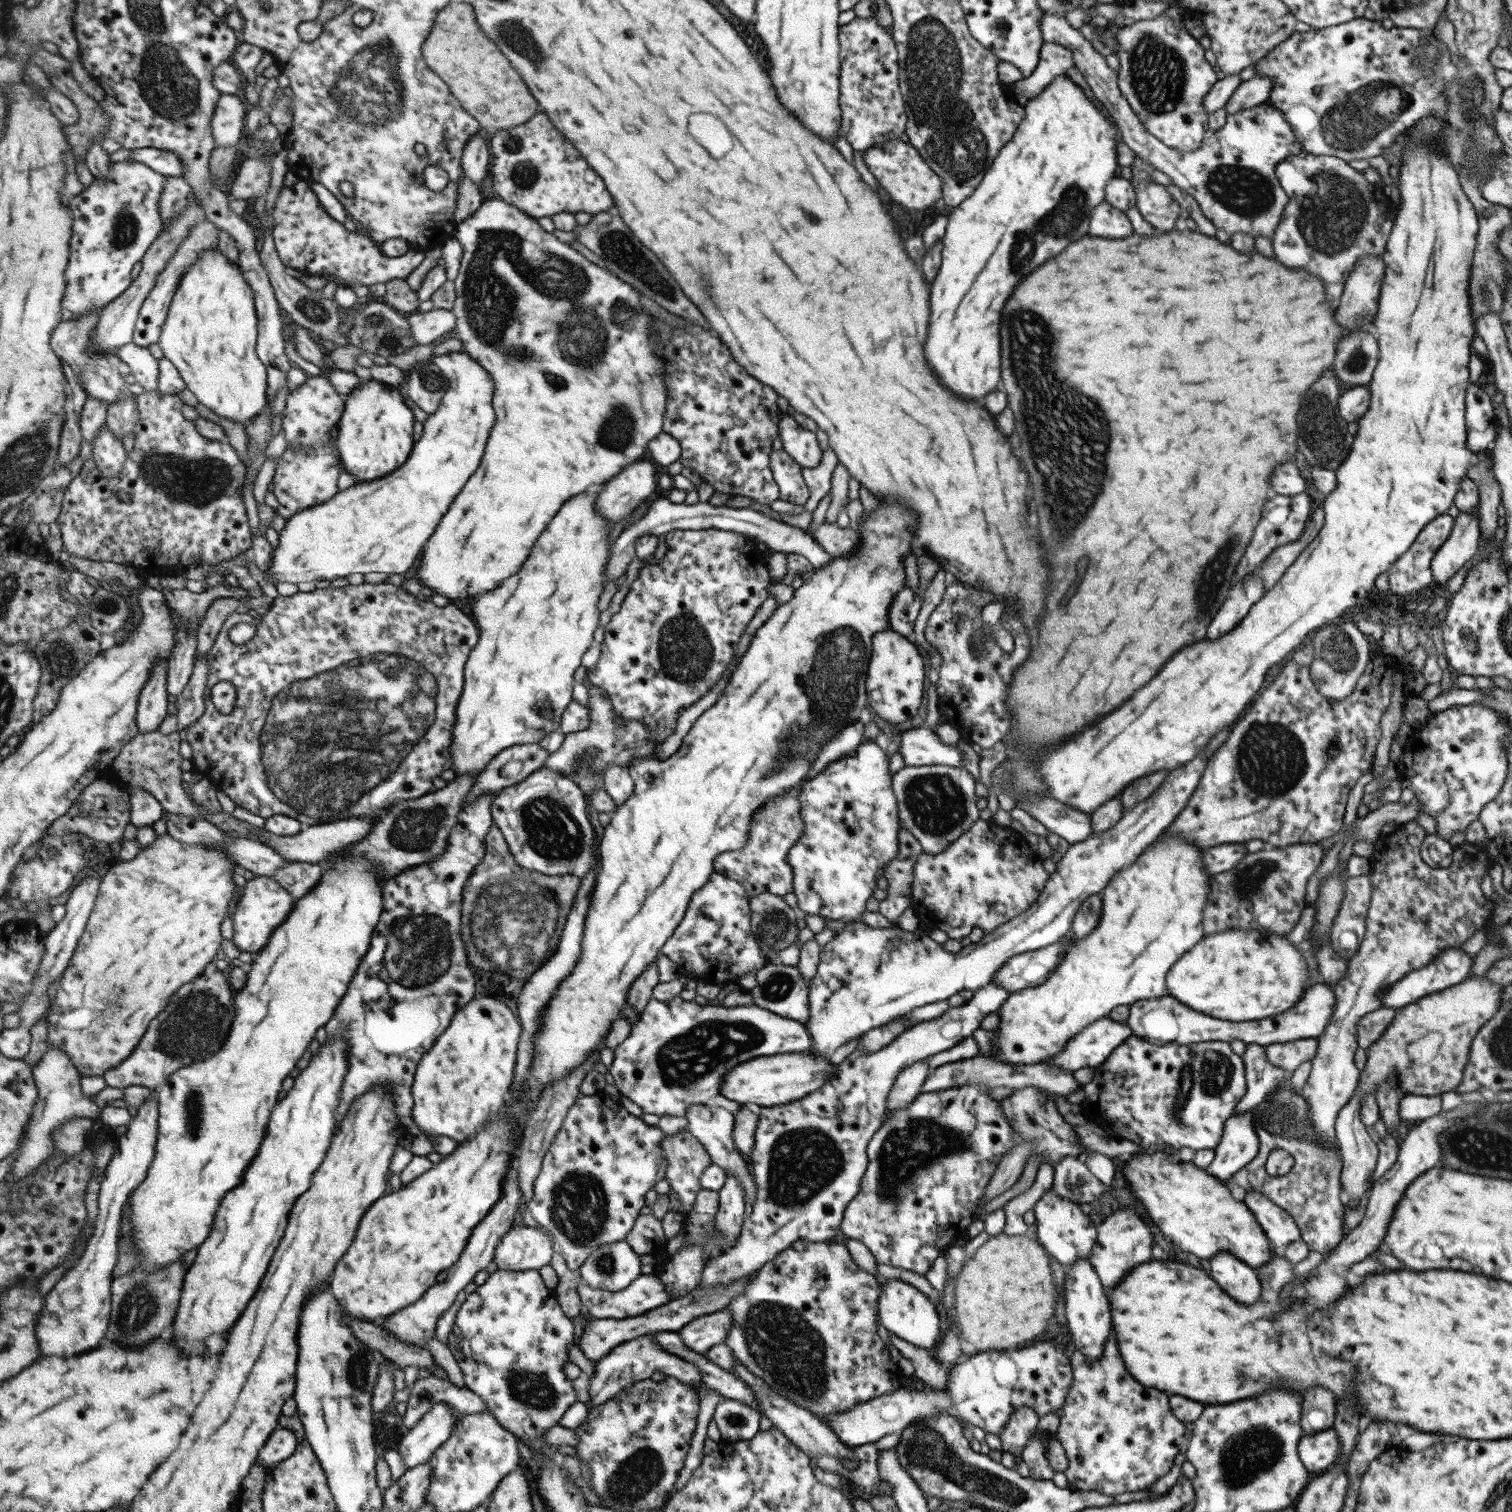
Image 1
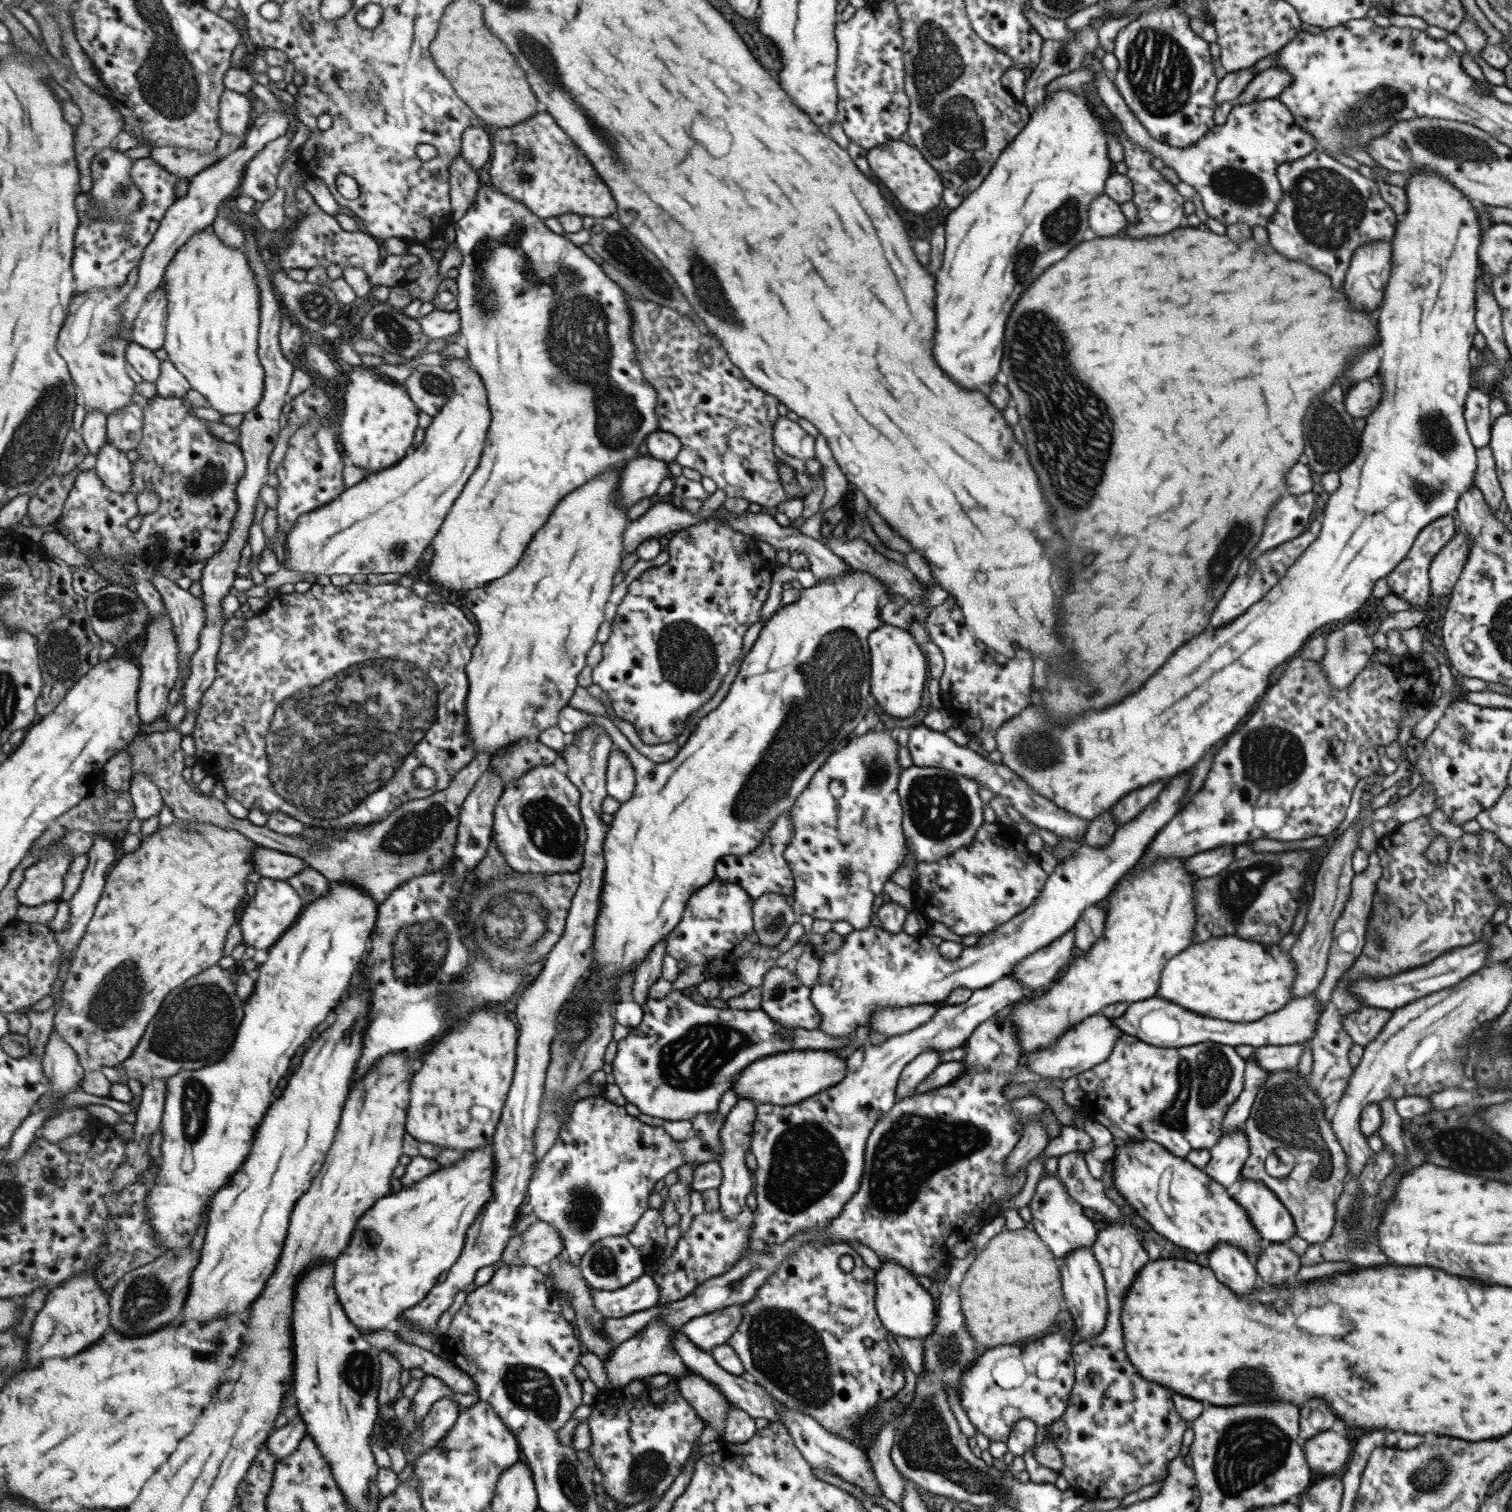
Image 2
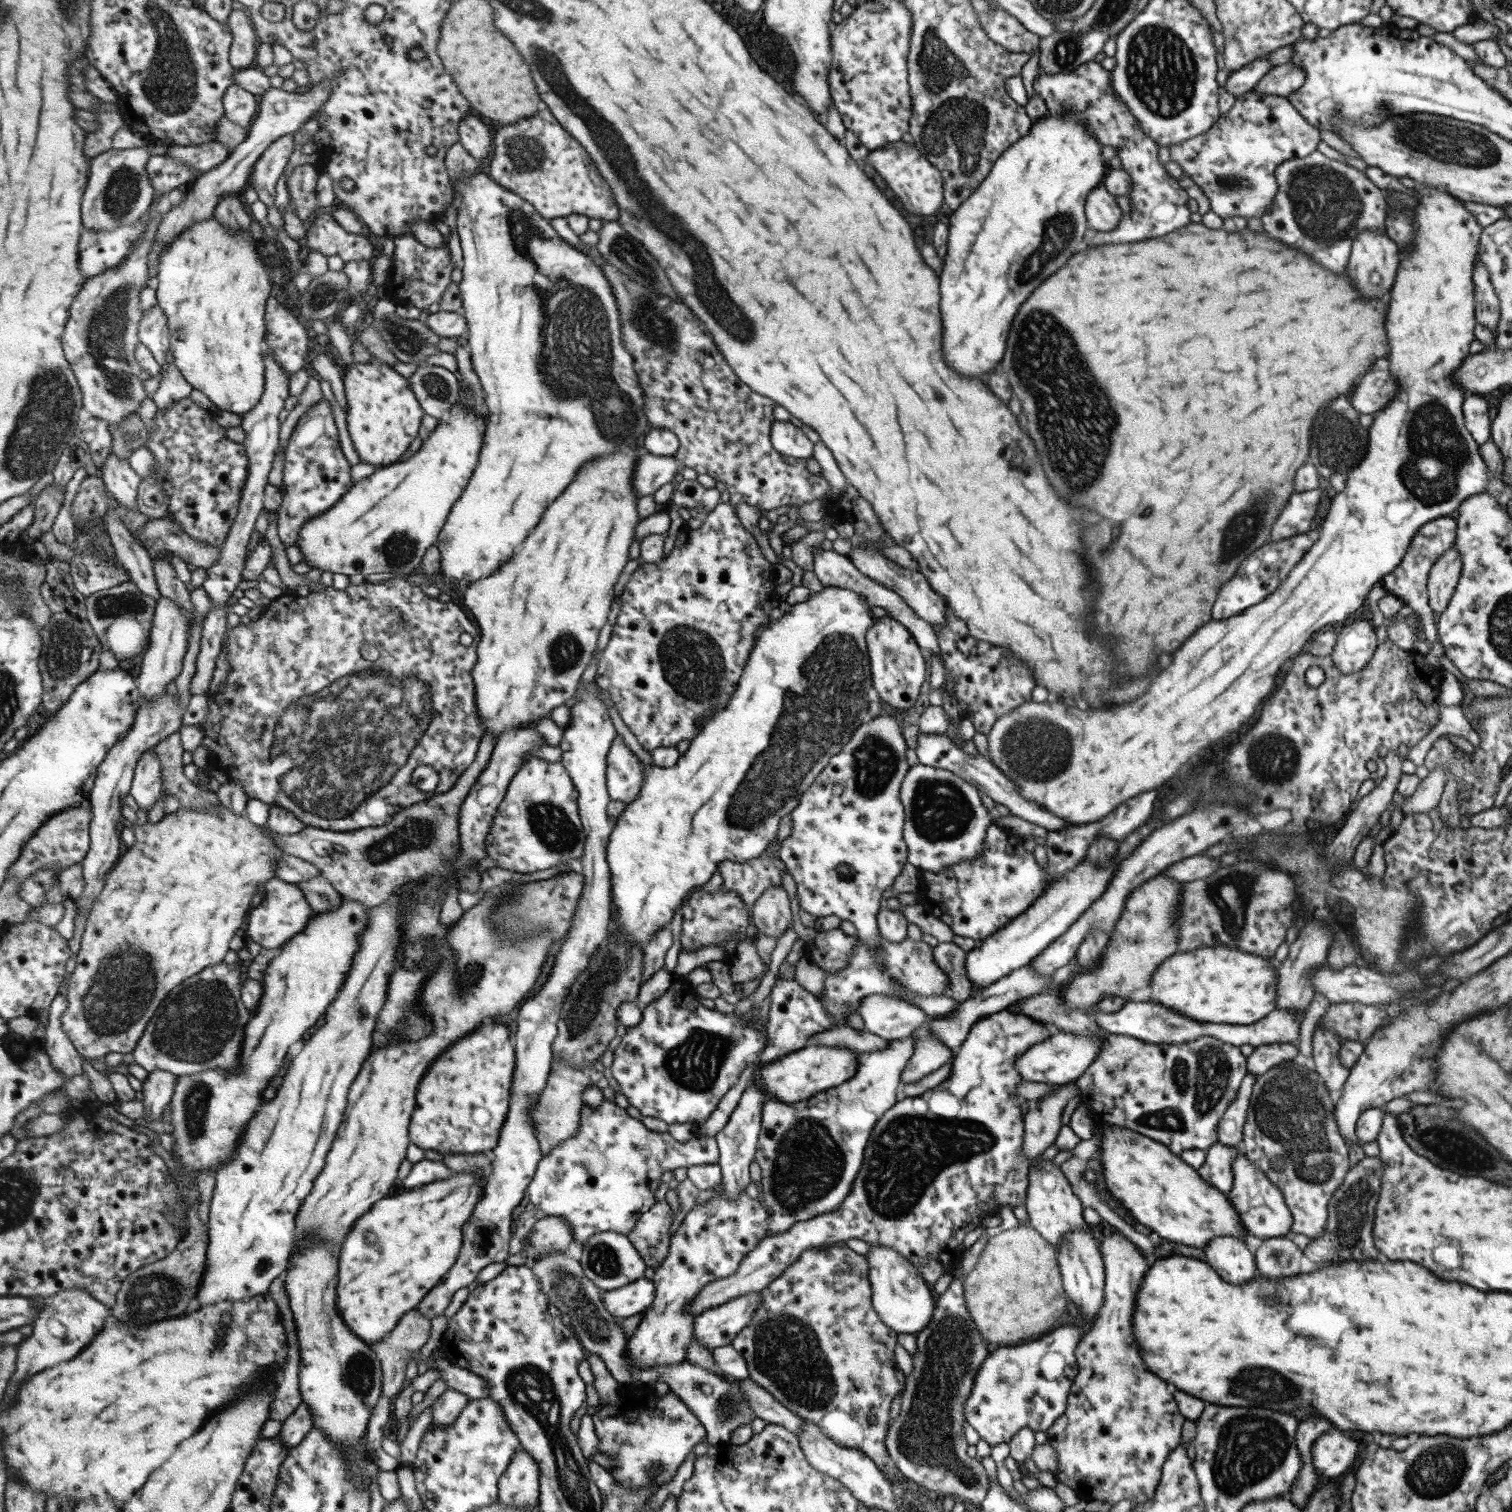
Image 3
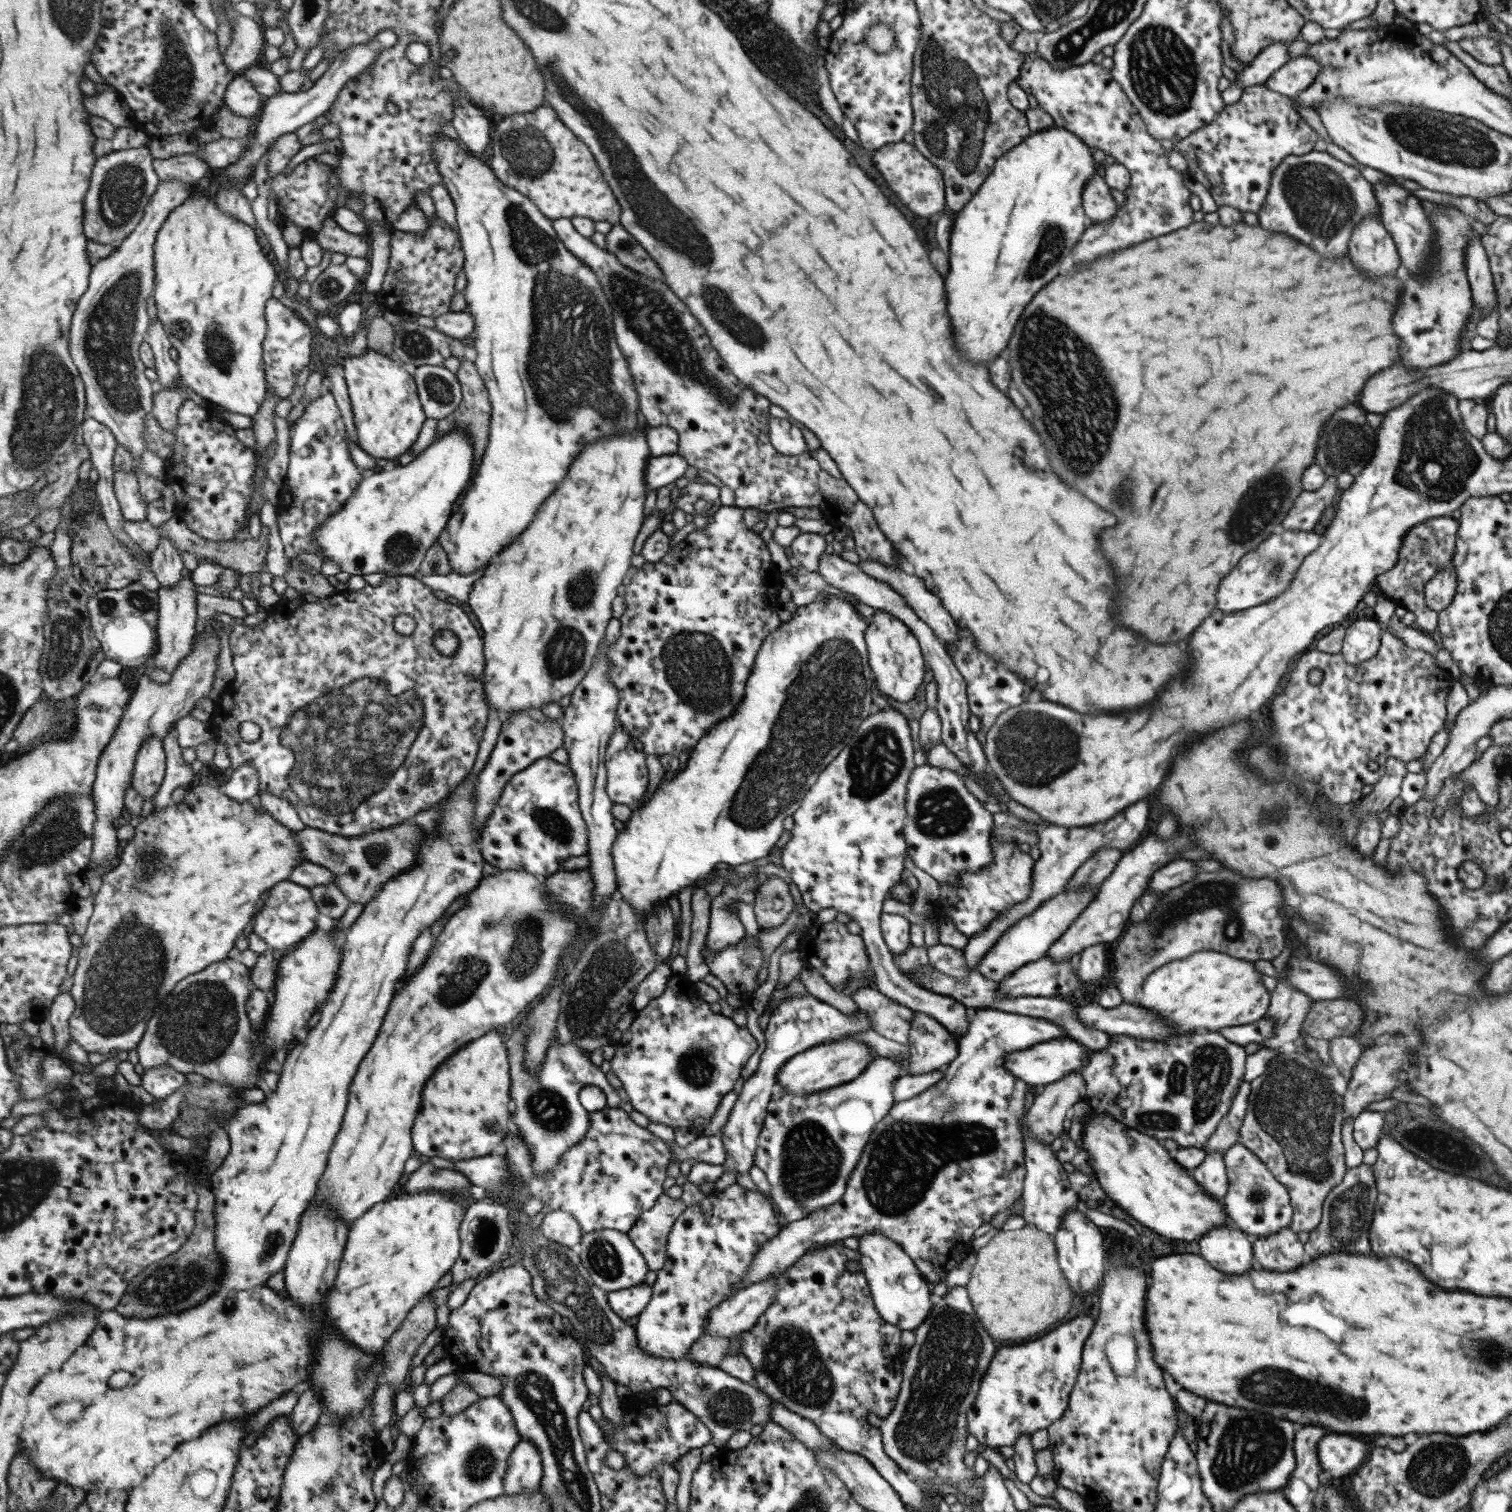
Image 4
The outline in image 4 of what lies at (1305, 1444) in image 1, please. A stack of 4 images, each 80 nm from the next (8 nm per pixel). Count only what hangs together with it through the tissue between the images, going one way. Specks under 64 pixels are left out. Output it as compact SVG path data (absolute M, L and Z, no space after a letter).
M1326 1432L1316 1444L1319 1466L1332 1478L1343 1477L1353 1473L1366 1459L1369 1451L1362 1441L1349 1434Z

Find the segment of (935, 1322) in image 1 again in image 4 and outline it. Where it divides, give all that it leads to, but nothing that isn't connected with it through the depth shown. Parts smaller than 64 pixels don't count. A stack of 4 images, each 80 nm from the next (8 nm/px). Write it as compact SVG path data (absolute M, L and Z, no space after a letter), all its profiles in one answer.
M870 1231L869 1234L862 1234L857 1240L860 1265L877 1314L880 1314L887 1324L896 1326L900 1331L914 1331L927 1318L932 1307L927 1281L901 1247L885 1235Z

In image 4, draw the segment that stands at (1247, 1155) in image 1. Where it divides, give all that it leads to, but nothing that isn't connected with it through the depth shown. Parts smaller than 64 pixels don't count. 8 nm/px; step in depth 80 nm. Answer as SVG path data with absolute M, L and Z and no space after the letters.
M1211 1152L1211 1154L1207 1154L1203 1161L1190 1170L1190 1173L1205 1193L1210 1194L1217 1200L1224 1197L1228 1180L1223 1162L1223 1153Z

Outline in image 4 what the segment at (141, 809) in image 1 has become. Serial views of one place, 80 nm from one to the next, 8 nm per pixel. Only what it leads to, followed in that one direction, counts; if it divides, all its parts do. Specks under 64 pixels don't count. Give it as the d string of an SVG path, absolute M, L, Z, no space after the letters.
M149 739L136 756L132 786L144 798L156 796L166 777L168 753L161 739Z

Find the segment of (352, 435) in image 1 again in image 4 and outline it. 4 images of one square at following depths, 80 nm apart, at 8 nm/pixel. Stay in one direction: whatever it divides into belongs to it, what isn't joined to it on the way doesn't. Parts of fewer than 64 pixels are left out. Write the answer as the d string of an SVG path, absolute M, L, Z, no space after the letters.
M368 348L359 356L345 355L343 364L360 448L370 456L384 458L388 462L409 452L428 418L420 400L415 375L409 374L399 363L379 350Z

